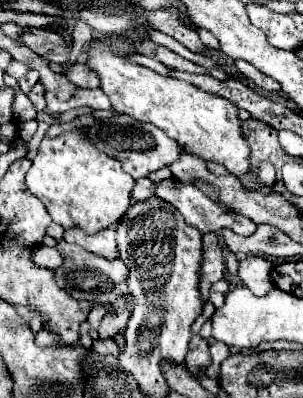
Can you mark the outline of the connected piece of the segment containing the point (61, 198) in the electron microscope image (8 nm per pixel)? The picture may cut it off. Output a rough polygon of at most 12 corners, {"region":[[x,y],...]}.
{"region":[[76,128],[40,142],[26,186],[88,234],[130,208],[134,180]]}

